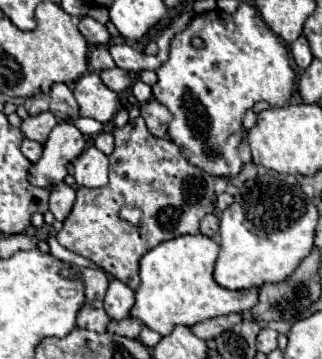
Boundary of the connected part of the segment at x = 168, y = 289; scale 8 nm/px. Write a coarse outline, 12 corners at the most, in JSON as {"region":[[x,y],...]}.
{"region":[[185,234],[141,258],[133,318],[159,334],[243,312],[259,288],[213,278],[219,244]]}

